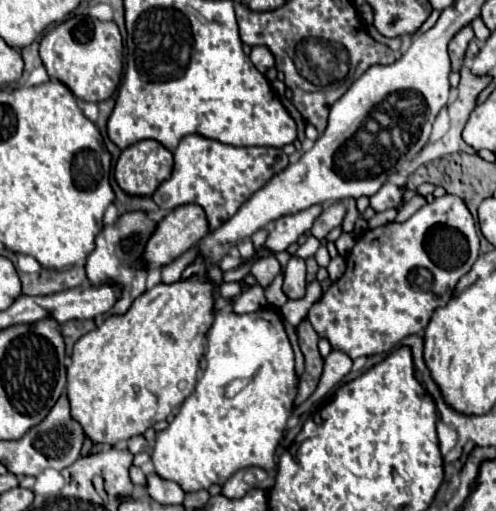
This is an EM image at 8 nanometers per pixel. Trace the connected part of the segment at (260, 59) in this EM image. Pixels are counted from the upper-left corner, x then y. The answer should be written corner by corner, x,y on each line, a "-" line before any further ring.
256,46
256,48
252,48
250,60
252,60
252,64
256,66
256,70
262,72
262,74
266,74
266,72
274,66
274,56
270,54
270,50
266,50
266,46

